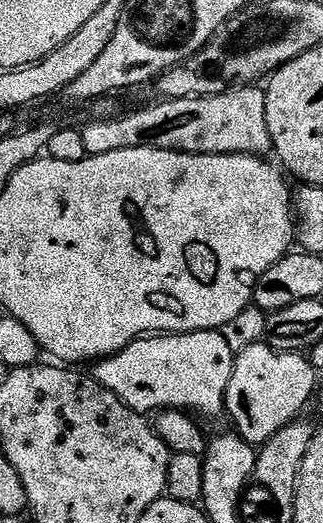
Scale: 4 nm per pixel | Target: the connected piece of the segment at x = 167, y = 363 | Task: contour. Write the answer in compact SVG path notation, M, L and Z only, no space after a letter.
M219 330L148 334L98 361L93 376L135 412L155 414L160 410L186 410L191 414L200 412L203 416L222 417L237 355L223 335Z

